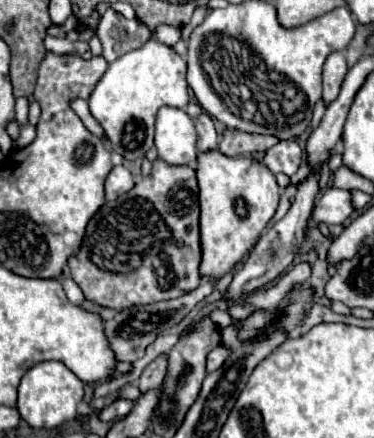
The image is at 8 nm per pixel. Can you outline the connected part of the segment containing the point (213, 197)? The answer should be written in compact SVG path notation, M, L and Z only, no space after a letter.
M219 149L197 153L197 181L203 247L201 275L221 277L251 251L267 221L275 215L279 203L279 185L275 175L251 155L229 157Z

